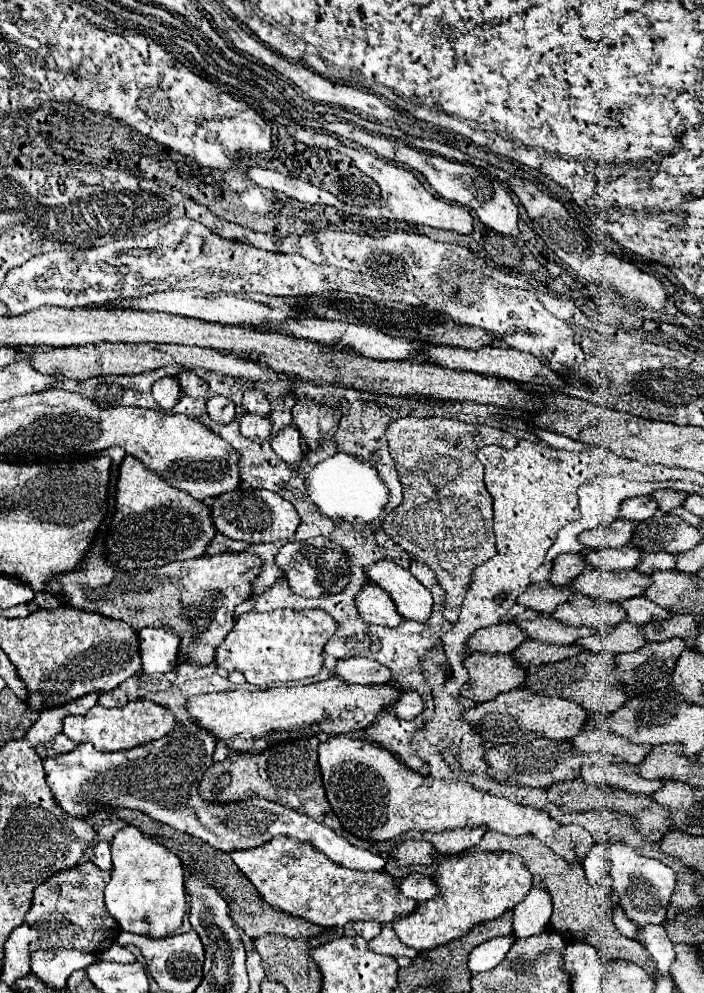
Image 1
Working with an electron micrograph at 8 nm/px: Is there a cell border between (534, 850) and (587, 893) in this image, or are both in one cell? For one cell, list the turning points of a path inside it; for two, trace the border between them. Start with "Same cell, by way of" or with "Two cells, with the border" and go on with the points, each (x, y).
Same cell, by way of (574, 883)

